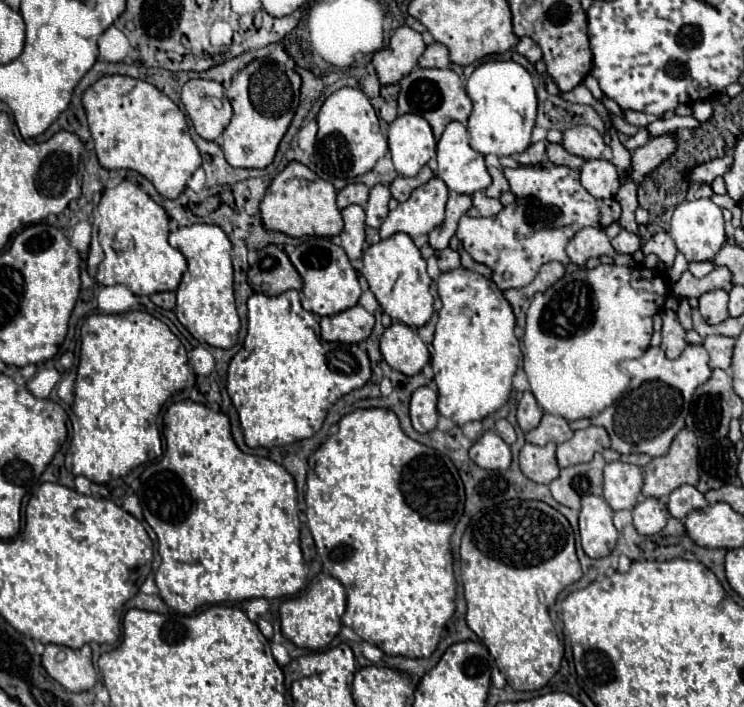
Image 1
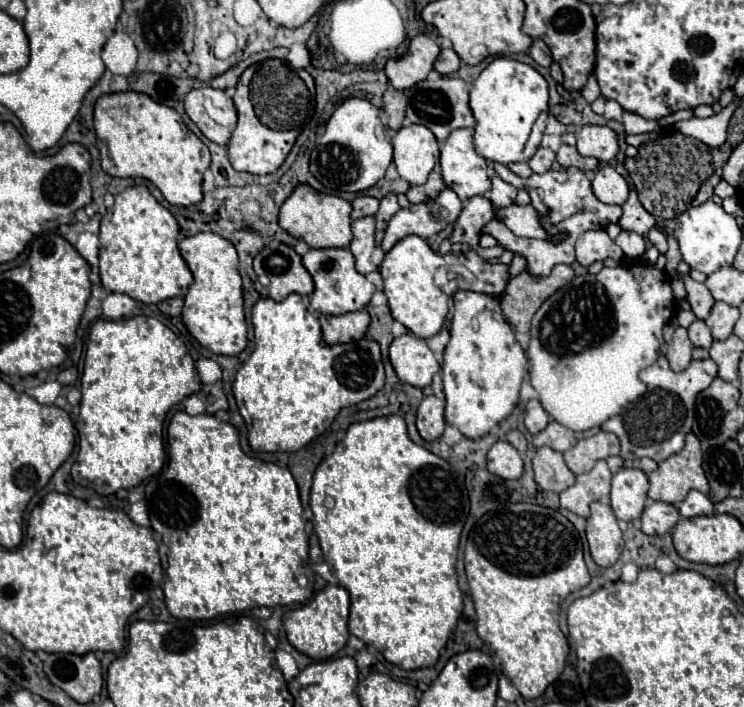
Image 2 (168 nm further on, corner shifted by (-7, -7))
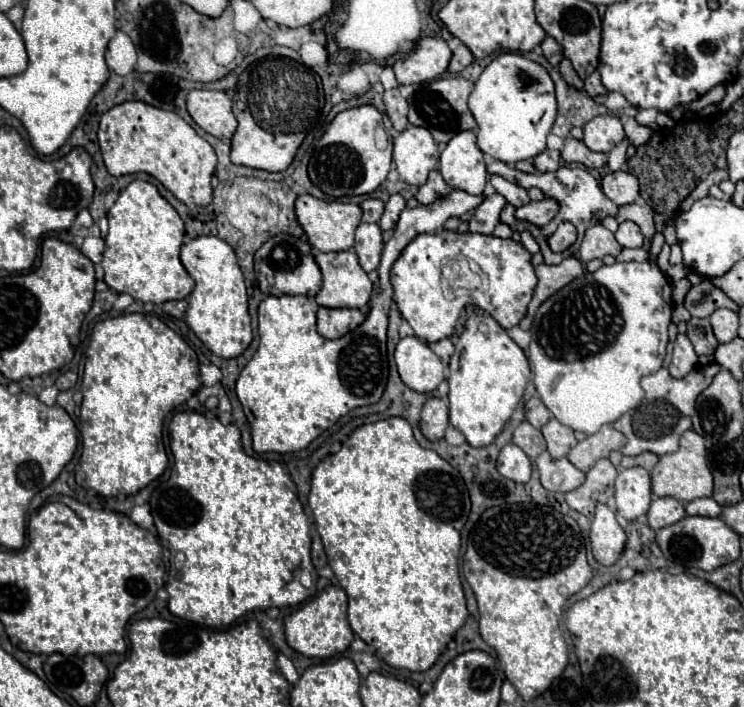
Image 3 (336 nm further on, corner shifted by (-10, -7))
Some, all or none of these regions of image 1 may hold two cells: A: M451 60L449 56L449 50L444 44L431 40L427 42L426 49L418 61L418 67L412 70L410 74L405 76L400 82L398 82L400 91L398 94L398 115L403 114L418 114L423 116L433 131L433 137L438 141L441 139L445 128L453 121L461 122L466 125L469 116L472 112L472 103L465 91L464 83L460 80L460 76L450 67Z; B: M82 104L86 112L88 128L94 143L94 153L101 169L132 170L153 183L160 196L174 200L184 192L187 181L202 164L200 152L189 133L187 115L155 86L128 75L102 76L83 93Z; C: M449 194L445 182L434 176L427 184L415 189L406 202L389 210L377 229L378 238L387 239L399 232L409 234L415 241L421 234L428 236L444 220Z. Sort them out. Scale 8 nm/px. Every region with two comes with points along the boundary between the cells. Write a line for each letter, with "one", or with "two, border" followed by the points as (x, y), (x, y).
A: two, border (418, 67), (434, 67), (449, 67)
B: one
C: one

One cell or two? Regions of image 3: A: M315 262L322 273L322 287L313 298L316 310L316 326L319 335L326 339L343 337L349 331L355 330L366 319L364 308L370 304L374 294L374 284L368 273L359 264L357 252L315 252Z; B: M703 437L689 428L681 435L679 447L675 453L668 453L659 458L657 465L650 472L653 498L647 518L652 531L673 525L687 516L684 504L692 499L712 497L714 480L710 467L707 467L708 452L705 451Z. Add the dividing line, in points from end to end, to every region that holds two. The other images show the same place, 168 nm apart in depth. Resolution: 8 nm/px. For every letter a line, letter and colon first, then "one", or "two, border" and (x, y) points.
A: two, border (317, 306), (333, 308), (356, 307), (362, 309)
B: two, border (653, 497), (674, 496), (684, 503)

